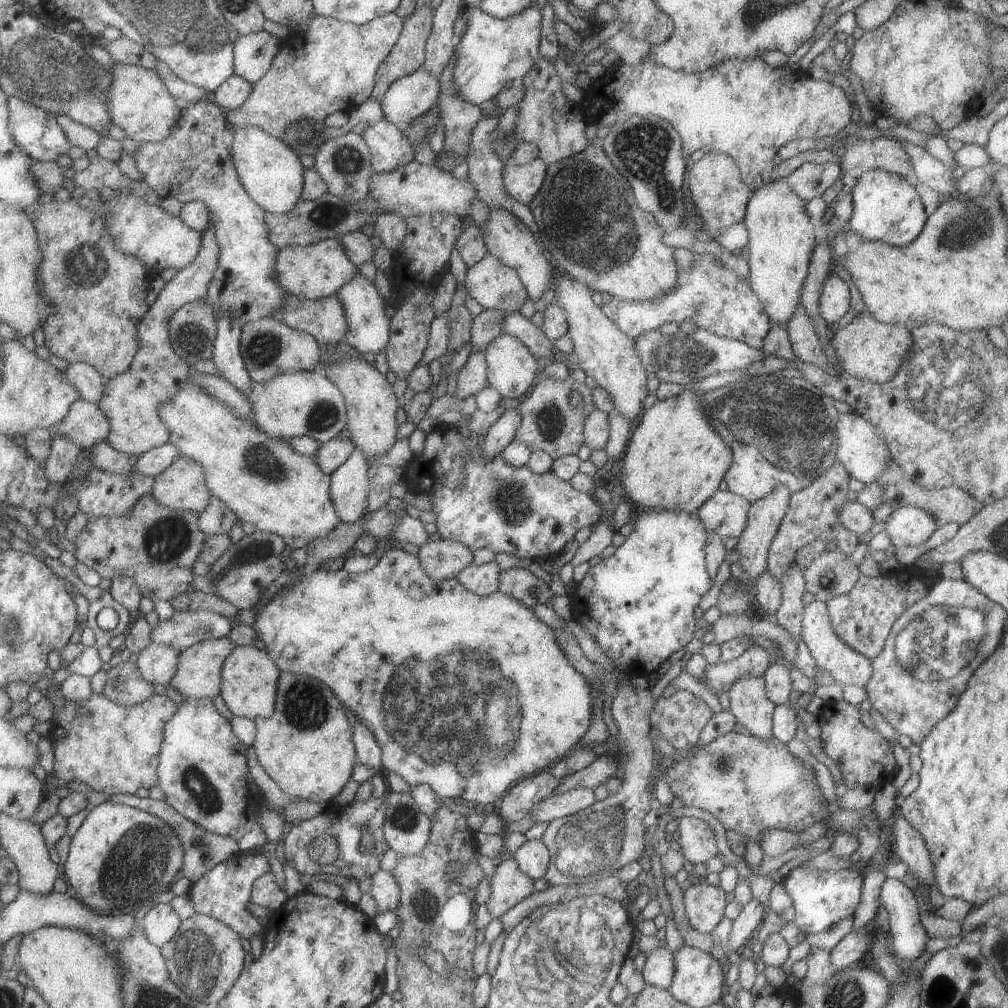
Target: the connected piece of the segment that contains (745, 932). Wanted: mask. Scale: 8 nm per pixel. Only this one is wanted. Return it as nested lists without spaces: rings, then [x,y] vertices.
[[[752,898],[748,904],[742,907],[742,912],[733,922],[728,943],[723,946],[726,951],[737,951],[746,947],[748,940],[751,940],[754,930],[758,929],[760,920],[763,919],[767,910],[756,899]]]

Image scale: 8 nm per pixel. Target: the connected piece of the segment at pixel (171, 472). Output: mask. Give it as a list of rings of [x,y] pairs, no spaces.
[[[185,455],[154,478],[151,494],[161,506],[198,514],[207,510],[212,496],[206,483],[205,469]]]

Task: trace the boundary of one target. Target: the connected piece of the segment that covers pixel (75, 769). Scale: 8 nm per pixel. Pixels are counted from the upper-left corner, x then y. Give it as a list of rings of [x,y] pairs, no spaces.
[[[60,690],[44,692],[45,698],[53,705],[53,728],[49,740],[54,748],[54,776],[47,776],[44,795],[55,792],[59,786],[68,782],[81,782],[90,787],[91,791],[103,792],[108,795],[132,794],[139,788],[150,789],[159,785],[157,769],[159,755],[163,744],[165,725],[177,710],[176,704],[168,696],[153,694],[144,703],[124,707],[110,701],[103,693],[90,694],[83,702],[68,701]]]

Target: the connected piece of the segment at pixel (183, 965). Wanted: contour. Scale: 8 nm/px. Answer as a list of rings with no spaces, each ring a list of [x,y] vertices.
[[[203,914],[185,919],[176,935],[161,947],[171,980],[189,998],[208,1006],[224,999],[245,970],[242,938],[230,926]]]

